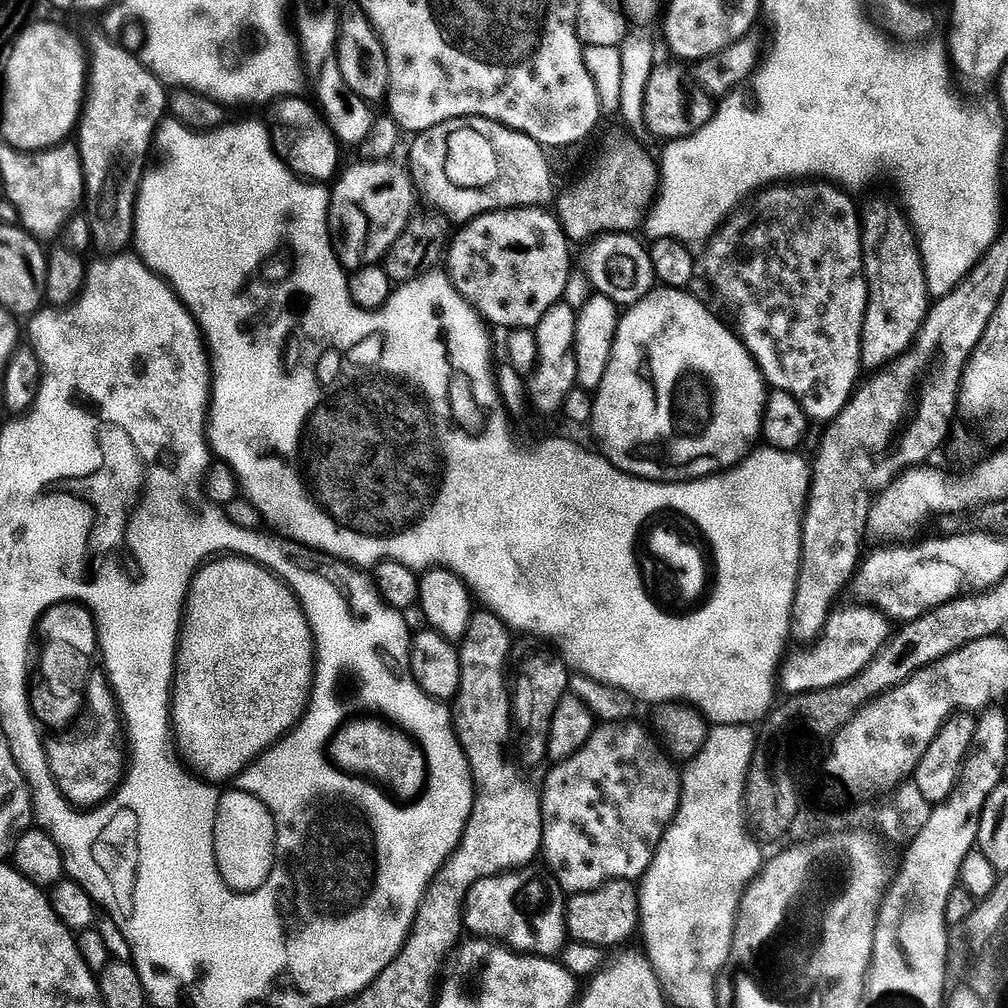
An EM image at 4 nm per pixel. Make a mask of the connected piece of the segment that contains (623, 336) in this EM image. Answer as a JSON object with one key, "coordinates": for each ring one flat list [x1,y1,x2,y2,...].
{"coordinates":[[660,286,645,300,631,305,621,315,612,347,612,360,606,366,606,374,599,388,594,392,590,431,596,435,596,440,600,443,599,451,615,468,628,472,631,476,638,476,641,480,654,480,662,484,686,484,715,476,737,467,753,451,757,443,755,440,759,441,762,436,764,405,767,404,770,395,769,385,764,375,760,373,760,367,757,366,755,358,748,353,739,335,733,329,731,332,702,301,695,300,692,294,688,290]]}

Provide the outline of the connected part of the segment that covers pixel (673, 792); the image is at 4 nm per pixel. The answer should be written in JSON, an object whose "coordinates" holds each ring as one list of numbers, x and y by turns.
{"coordinates":[[639,719,619,720,618,722,597,723,596,728,590,734,586,746,578,750,569,760,562,760,551,765,548,777,544,780,544,790,540,797,541,816,544,823,542,830,542,860,548,863,554,879,560,883,559,891,564,894,581,894,583,892,597,892,613,882,636,882,647,874,648,868,655,857,656,848,664,836,664,832,676,819,676,811,680,808,680,782,682,772,674,763,671,756,662,747,659,739,651,731,648,732,638,722]]}

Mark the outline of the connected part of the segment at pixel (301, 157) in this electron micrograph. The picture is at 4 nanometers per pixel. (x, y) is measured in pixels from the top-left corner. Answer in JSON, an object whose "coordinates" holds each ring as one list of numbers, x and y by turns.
{"coordinates":[[296,96,289,97,287,99,275,101,275,103,273,103,271,105,271,107,269,107,267,109,267,112,268,111,269,112,268,112,268,120,266,119,266,127,268,129,268,133,272,135,272,144,276,148,276,155,279,156,280,161,282,161,282,163,284,165,286,165,286,167,288,167,289,170,294,173,294,175,299,176,300,179,302,179,302,180,307,180,309,182,332,182,332,181,335,181,337,179,338,173,341,171,341,168,340,168,340,144,341,144,341,141,338,139,338,136,337,136,338,141,336,141,336,136,334,133,332,133,332,130,334,130,333,125,324,120,323,116,321,115,321,109,319,107,317,107,317,105,315,103,313,103,312,100,310,102,310,101,304,100,304,99,305,98,299,98]]}

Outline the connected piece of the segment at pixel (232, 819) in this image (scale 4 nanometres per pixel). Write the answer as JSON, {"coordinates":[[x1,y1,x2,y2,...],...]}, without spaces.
{"coordinates":[[232,786,221,800,219,797,212,825,218,842,220,868,230,886,238,890,256,888,266,878,272,864,272,812,259,798]]}

